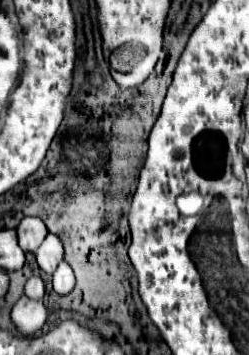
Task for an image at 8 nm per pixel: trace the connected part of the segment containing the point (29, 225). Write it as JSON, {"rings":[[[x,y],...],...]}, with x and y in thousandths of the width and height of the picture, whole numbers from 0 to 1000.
{"rings":[[[145,608],[88,614],[80,631],[72,631],[72,642],[64,642],[64,654],[72,654],[80,699],[96,710],[137,710],[169,687],[169,676],[185,670],[185,659],[193,659],[169,614],[145,614]]]}

